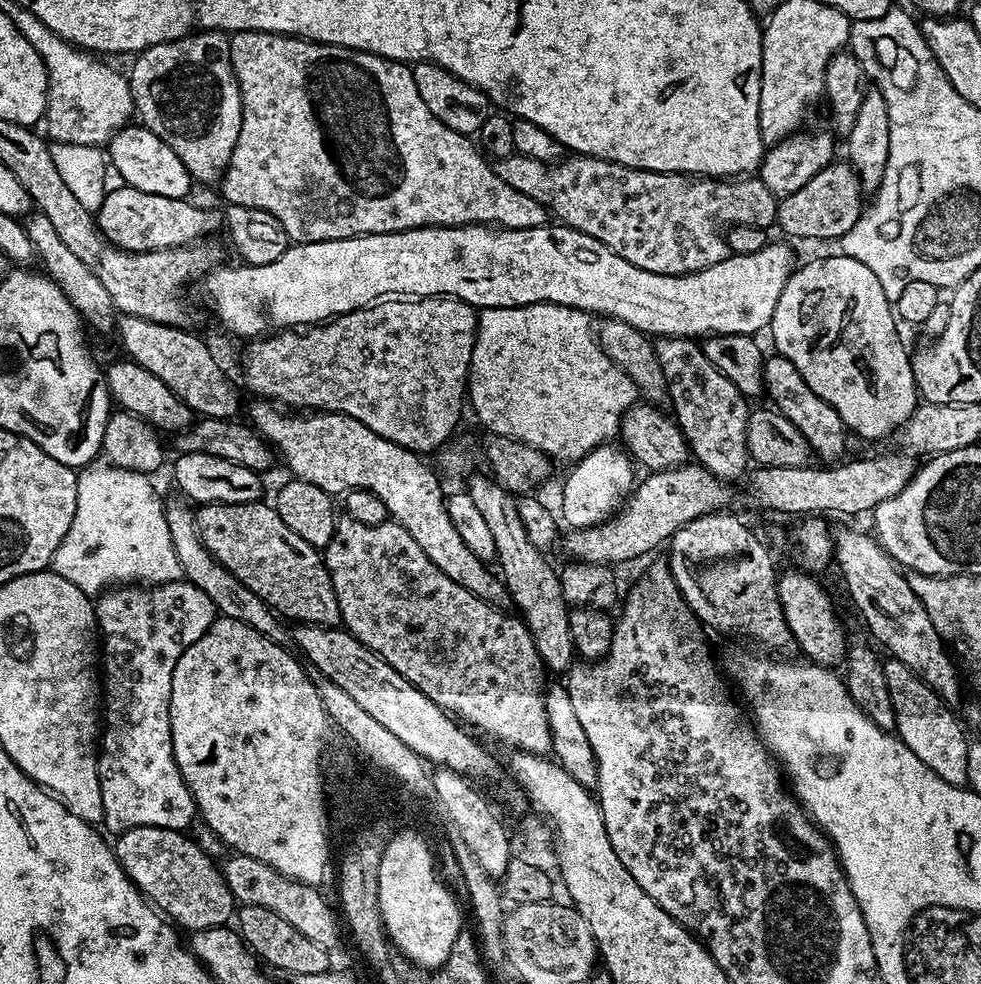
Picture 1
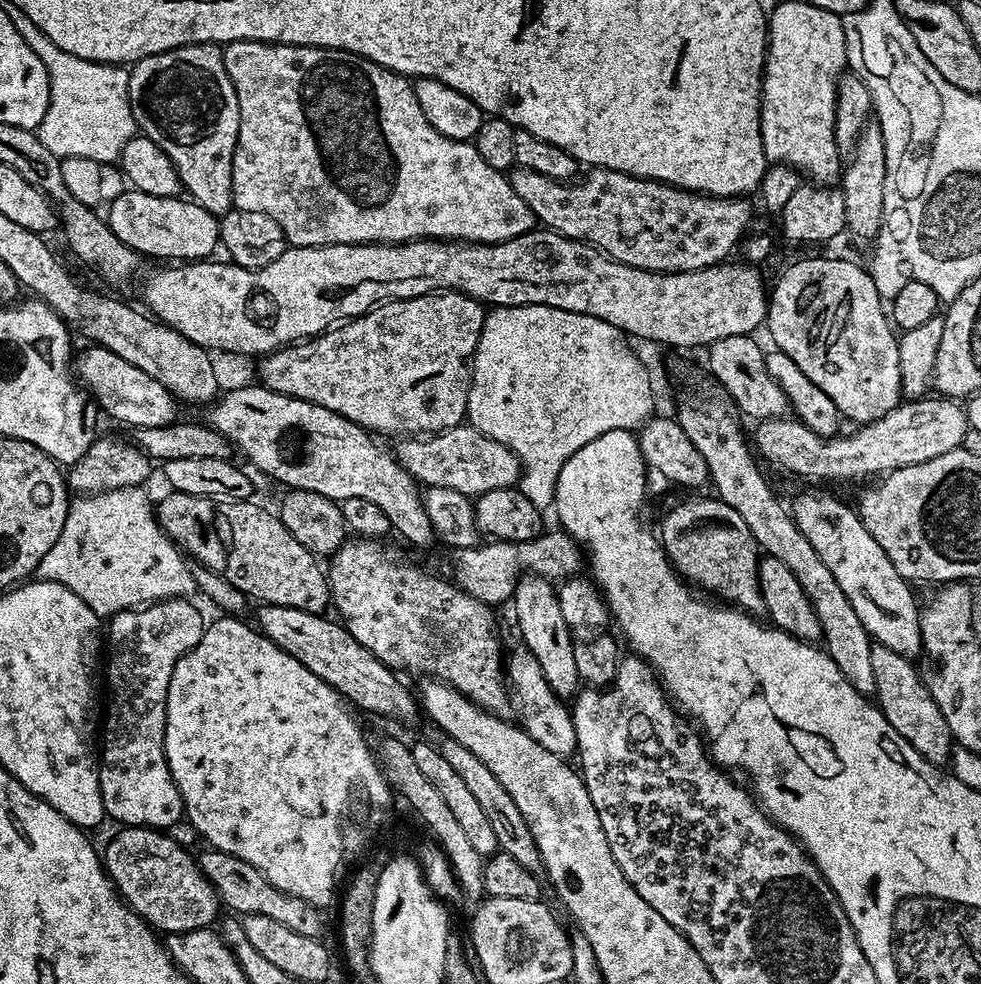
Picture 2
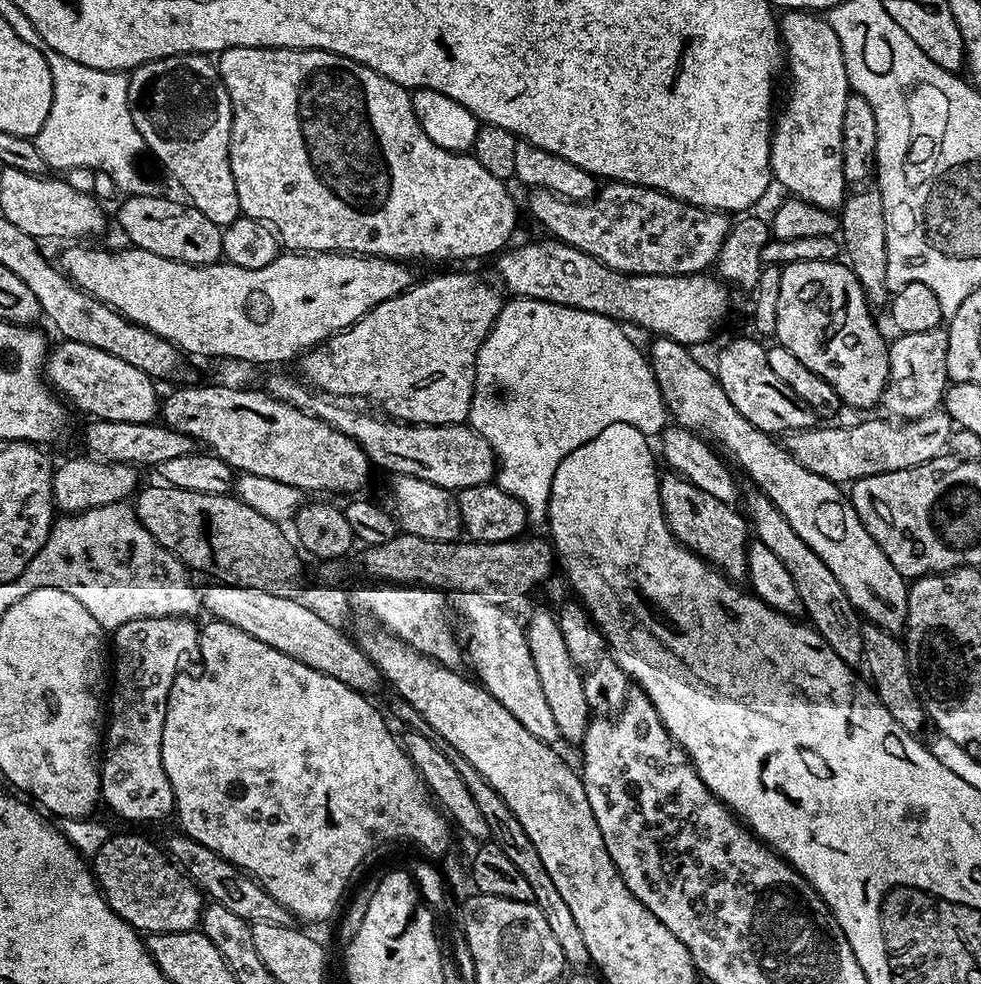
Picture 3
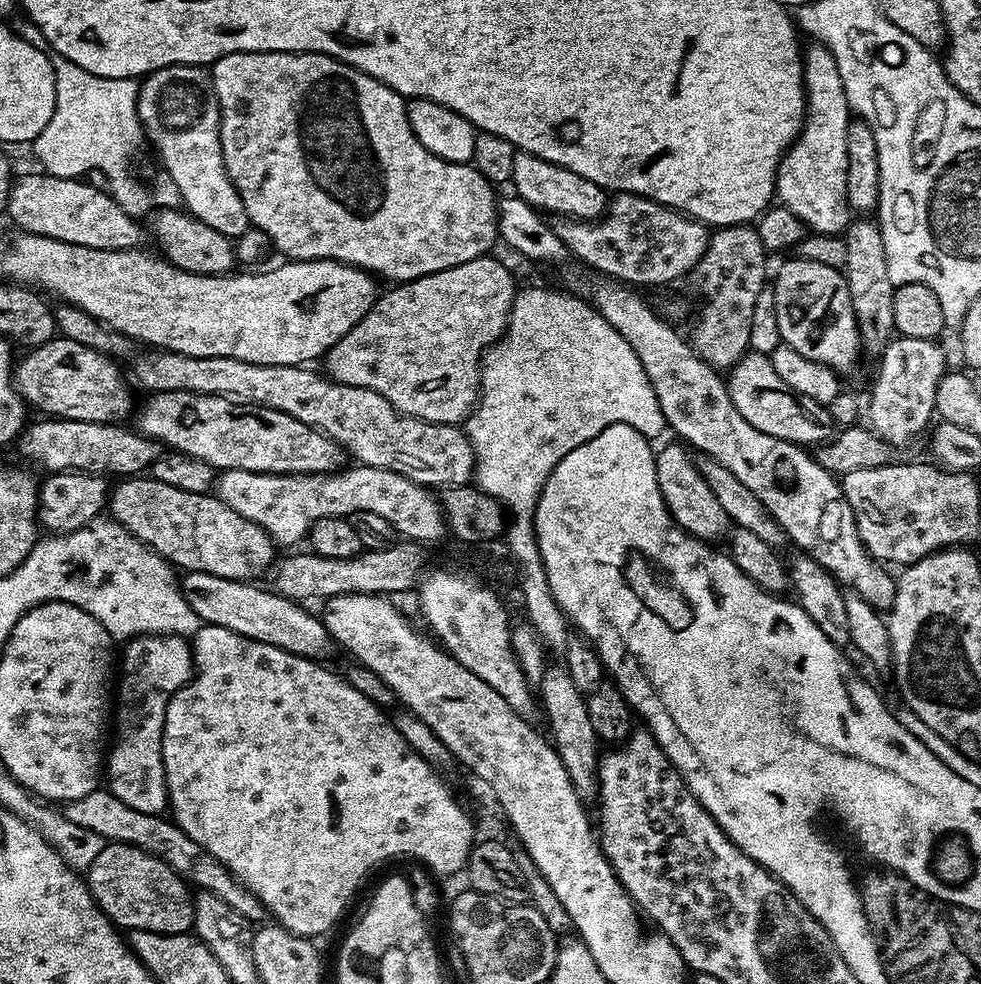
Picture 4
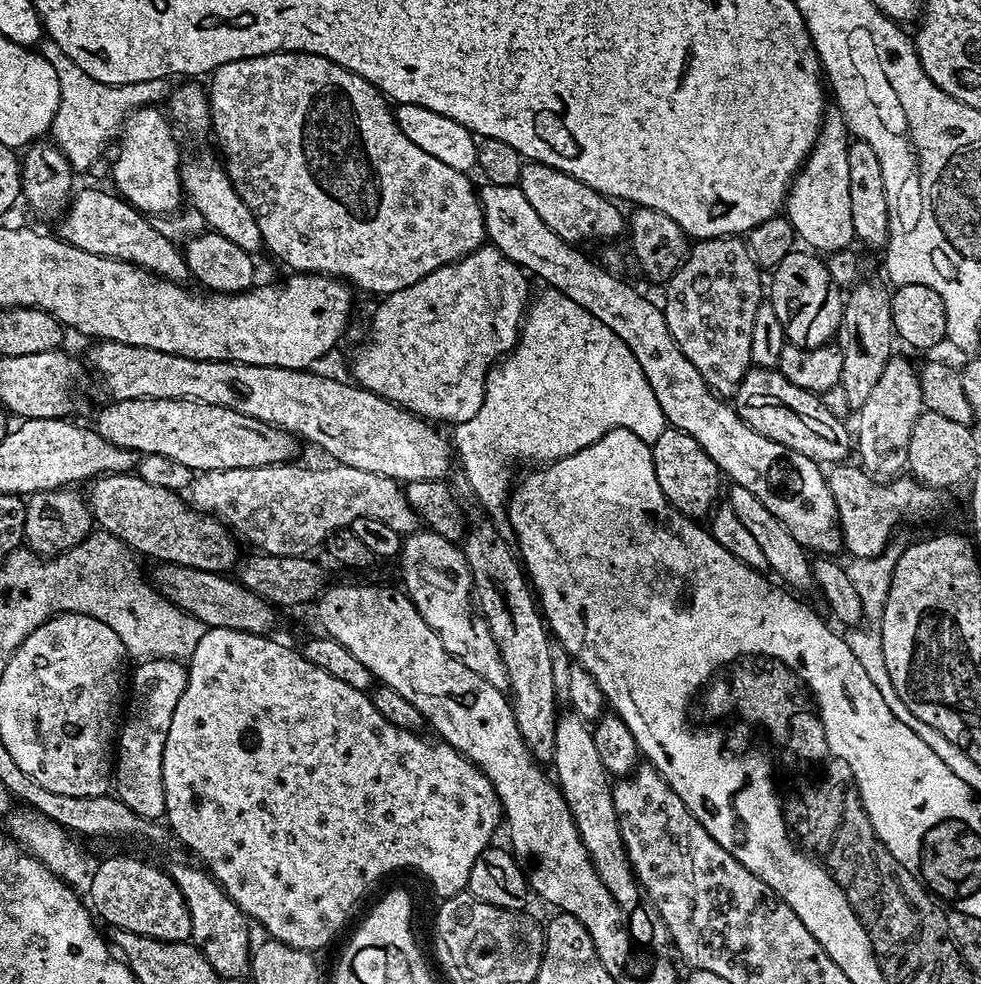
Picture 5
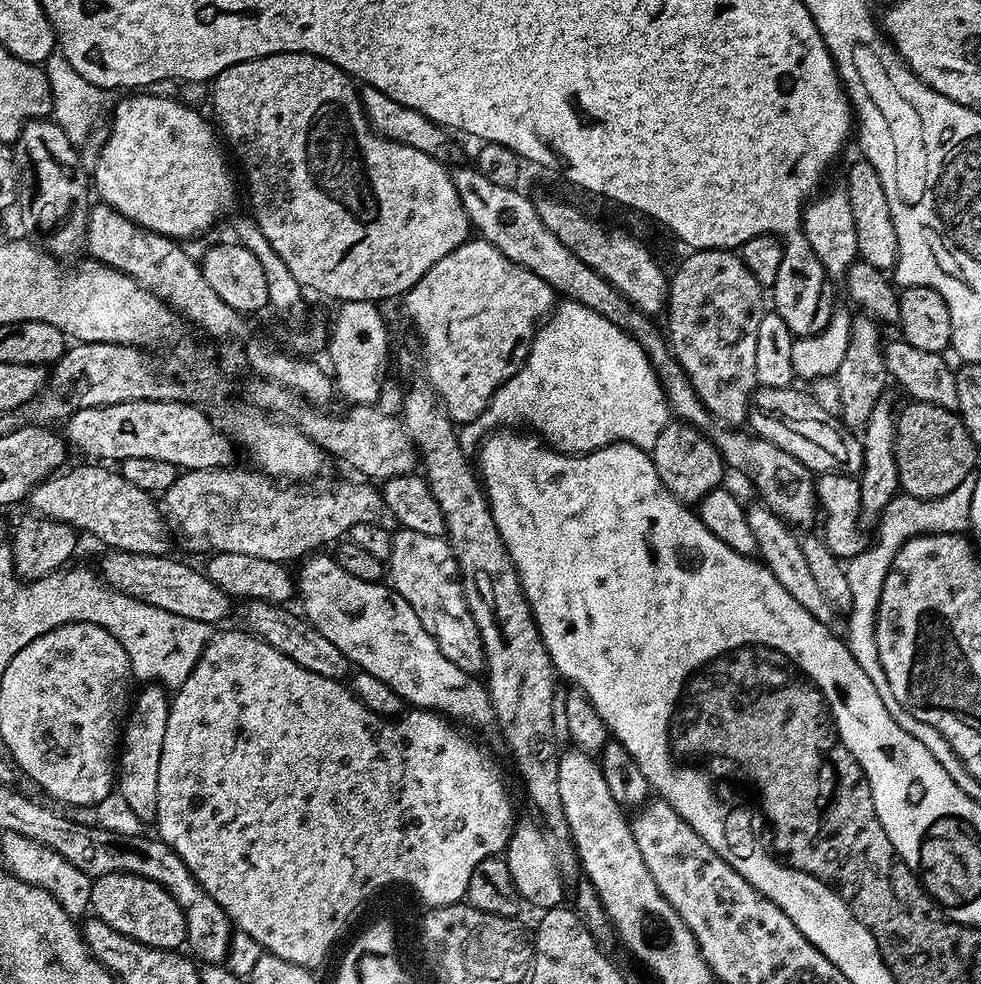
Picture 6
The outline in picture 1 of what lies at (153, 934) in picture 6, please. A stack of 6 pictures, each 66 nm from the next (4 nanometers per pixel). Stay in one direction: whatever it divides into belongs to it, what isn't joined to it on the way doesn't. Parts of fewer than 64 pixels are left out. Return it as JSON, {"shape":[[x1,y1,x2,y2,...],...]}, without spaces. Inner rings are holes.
{"shape":[[138,826,127,828,119,833,114,840,116,860,123,866,124,873,132,880,132,884,145,896,157,911,181,929,188,932,198,929,212,929,225,927,236,912,236,903,225,878,219,870,213,857,200,849,199,844,191,835,183,831,175,832,169,828,155,828,154,826]]}

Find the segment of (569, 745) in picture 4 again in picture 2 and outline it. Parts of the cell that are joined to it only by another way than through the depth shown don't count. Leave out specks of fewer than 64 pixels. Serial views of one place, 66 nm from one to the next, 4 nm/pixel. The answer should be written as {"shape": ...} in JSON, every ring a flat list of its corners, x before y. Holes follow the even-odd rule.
{"shape":[[533,575,520,579,512,592,510,608,516,611,516,624,524,639,521,640,523,647,528,648,534,658,538,658,538,666,542,666,542,674,554,694,561,698,575,697,582,681,578,665,574,662,574,633,566,626,566,618,562,618,553,581]]}

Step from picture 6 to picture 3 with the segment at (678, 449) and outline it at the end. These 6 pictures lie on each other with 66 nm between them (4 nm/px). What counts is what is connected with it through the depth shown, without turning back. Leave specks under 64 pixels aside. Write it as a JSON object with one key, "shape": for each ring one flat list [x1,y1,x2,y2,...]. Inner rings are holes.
{"shape":[[668,470,659,477,660,505,674,538,689,550,708,561,713,568,729,578,740,578,748,571,748,550,750,547,750,525,733,505,718,502,718,498,698,490,686,478]]}

